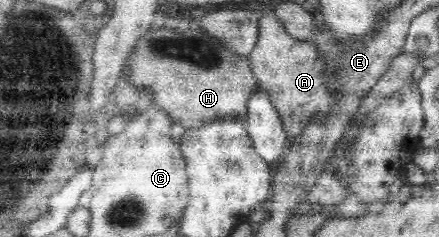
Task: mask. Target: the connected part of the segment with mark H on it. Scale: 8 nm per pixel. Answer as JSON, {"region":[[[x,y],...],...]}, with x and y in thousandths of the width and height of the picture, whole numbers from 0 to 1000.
{"region":[[[376,110],[367,114],[362,135],[346,118],[312,169],[276,321],[289,325],[289,342],[310,359],[314,384],[328,367],[344,376],[349,439],[376,464],[396,519],[410,519],[421,540],[467,532],[467,519],[499,502],[558,498],[565,426],[592,376],[565,241],[513,207],[513,190],[503,190],[503,177],[494,177],[481,148],[376,127]]]}

